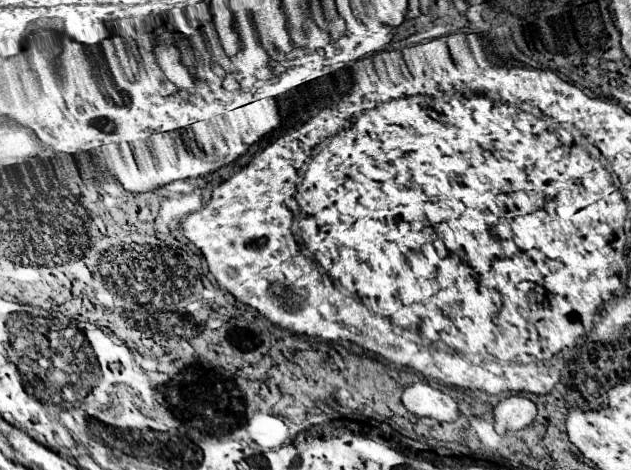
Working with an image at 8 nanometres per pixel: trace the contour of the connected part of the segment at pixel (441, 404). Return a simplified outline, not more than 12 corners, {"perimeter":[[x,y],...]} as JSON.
{"perimeter":[[426,381],[404,385],[402,403],[418,417],[454,421],[456,401]]}

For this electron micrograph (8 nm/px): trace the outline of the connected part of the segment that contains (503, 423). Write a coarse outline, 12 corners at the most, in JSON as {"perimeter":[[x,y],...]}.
{"perimeter":[[524,395],[500,399],[494,429],[520,431],[534,425],[536,403]]}

